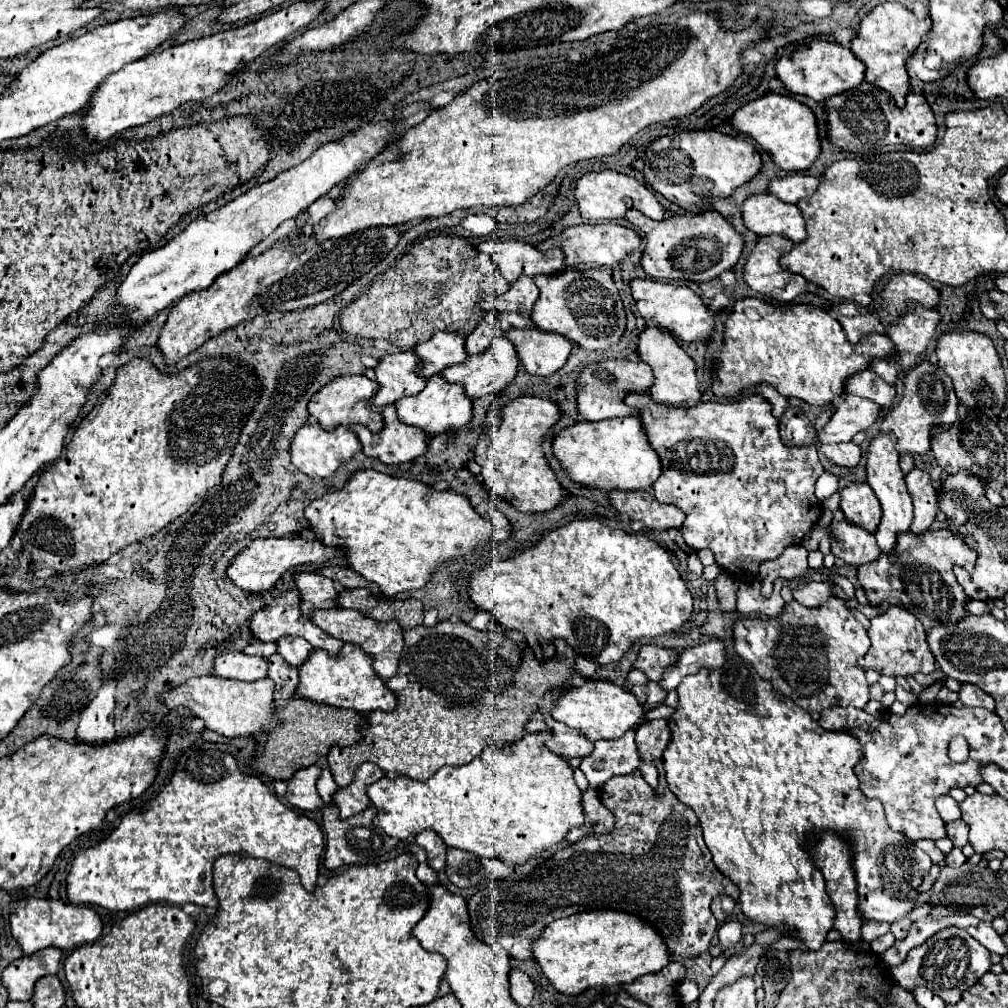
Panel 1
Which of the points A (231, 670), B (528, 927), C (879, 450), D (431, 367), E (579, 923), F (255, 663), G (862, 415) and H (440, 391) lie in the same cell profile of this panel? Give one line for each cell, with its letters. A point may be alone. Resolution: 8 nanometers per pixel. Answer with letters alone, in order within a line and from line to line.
A F
B
C
D
E
G
H

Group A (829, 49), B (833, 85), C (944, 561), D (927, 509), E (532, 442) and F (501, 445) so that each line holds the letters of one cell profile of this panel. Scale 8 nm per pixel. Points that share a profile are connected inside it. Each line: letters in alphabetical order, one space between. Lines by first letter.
A B
C
D
E F

